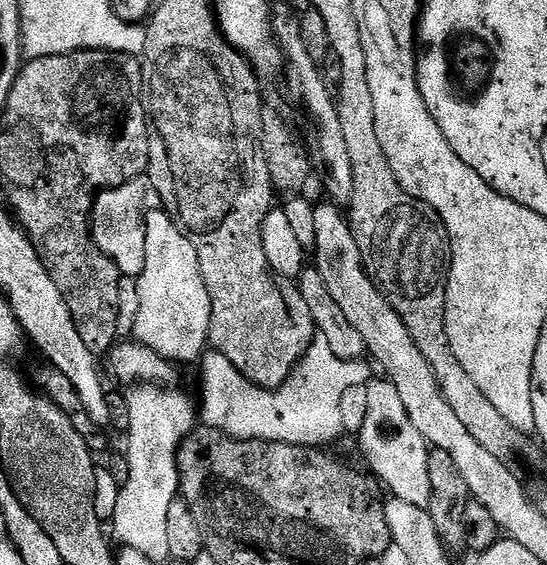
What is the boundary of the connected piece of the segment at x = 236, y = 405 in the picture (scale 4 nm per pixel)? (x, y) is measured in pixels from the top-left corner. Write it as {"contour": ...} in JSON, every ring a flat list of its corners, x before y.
{"contour":[[320,334,314,336,304,359,297,364,293,375,282,388,261,388,253,384,223,354,209,350,199,361,201,367,201,404,199,400,199,416,204,427,214,428,233,436,237,440,270,440,284,444,300,444,303,448,320,449,323,444,333,444,340,436,346,435,343,426,342,403,343,394,351,390,351,386,368,384,374,379,375,368,365,360,344,360,338,358,327,343,327,338]]}

